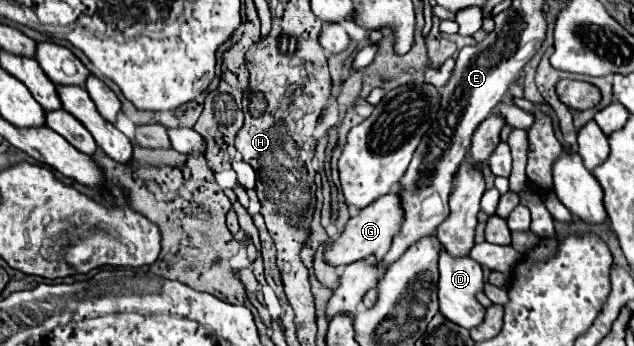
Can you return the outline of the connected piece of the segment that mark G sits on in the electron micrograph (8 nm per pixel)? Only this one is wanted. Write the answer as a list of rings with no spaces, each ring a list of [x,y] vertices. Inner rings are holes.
[[[388,192],[380,200],[374,200],[368,208],[362,208],[356,216],[352,216],[342,232],[342,236],[326,248],[326,262],[332,266],[352,264],[370,254],[376,256],[376,262],[384,258],[392,244],[392,236],[400,230],[400,220],[404,220],[404,208],[400,208],[400,192]]]

